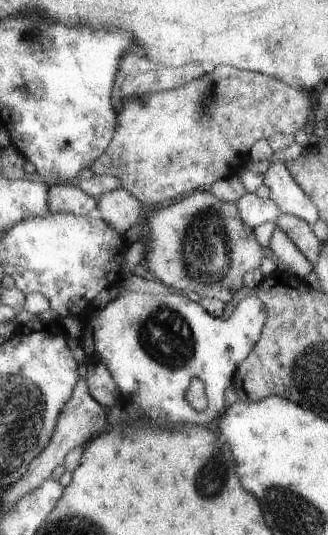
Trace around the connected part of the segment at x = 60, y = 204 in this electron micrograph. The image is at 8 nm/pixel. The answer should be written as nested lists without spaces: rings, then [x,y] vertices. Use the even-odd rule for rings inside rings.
[[[72,182],[58,183],[47,188],[47,210],[73,215],[95,214],[96,198],[91,198]]]

